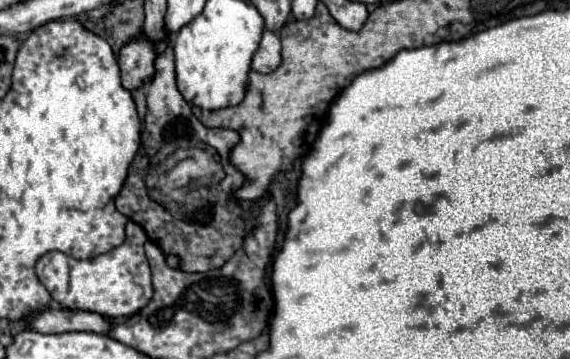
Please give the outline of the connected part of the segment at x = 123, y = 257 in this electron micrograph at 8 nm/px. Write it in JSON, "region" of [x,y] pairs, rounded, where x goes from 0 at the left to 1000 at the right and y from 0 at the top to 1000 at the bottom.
{"region":[[[225,618],[221,669],[214,685],[161,724],[133,724],[112,702],[84,702],[67,724],[63,763],[109,858],[168,869],[186,886],[228,880],[249,864],[267,830],[263,741],[253,708],[256,669],[253,641],[246,641],[235,618]]]}

